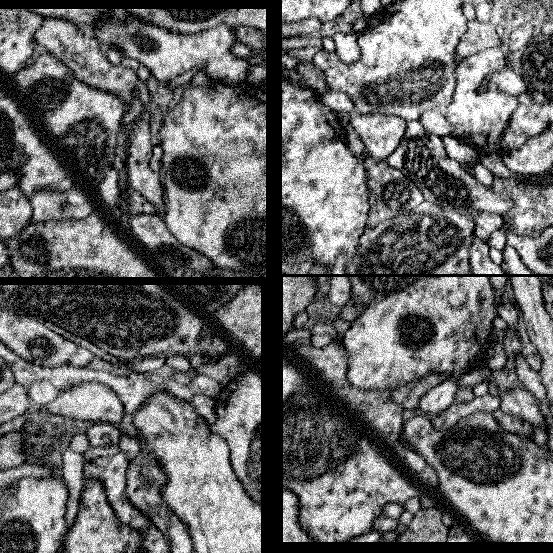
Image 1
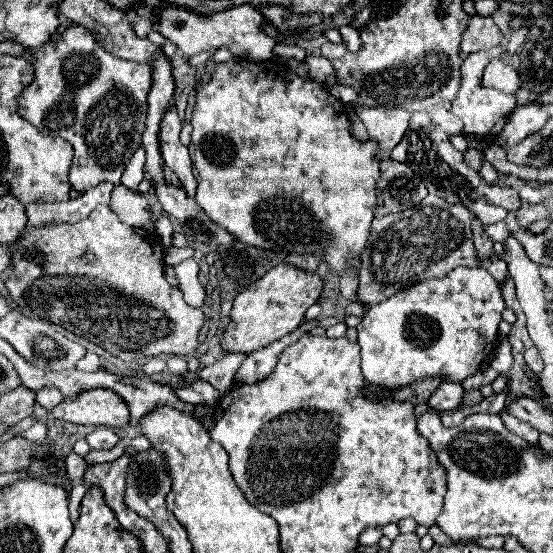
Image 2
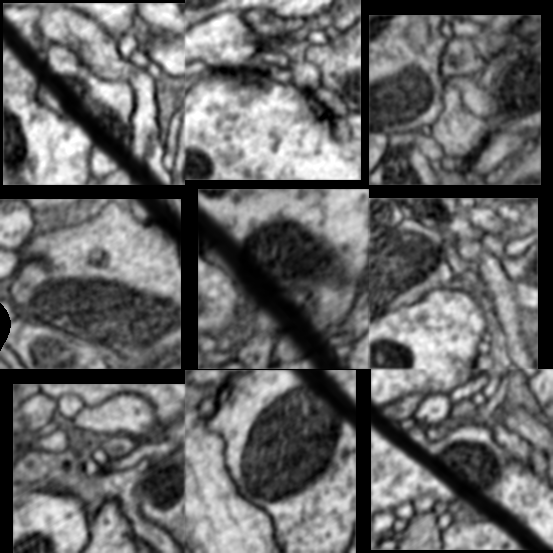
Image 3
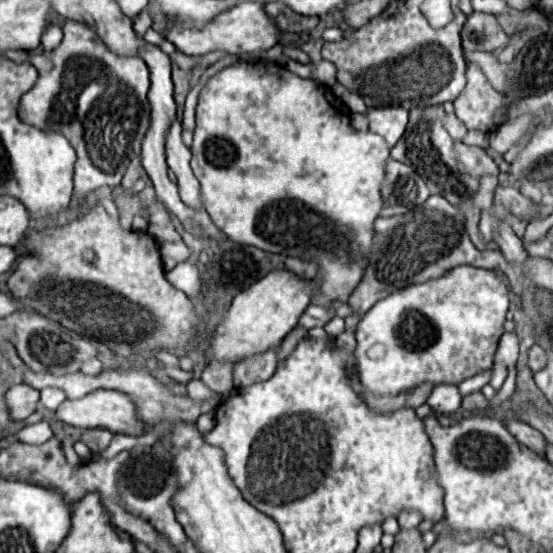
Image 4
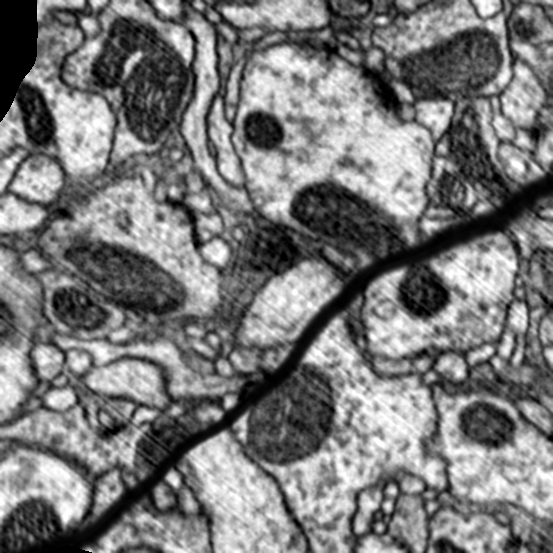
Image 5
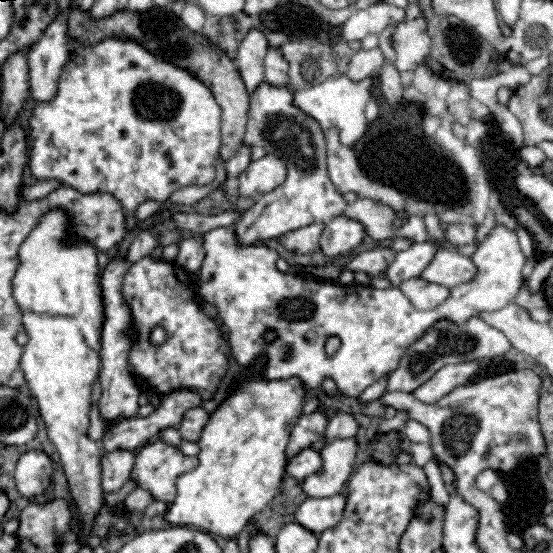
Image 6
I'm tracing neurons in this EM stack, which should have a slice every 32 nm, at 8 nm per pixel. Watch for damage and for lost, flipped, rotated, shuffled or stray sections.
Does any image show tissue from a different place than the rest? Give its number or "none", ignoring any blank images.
6

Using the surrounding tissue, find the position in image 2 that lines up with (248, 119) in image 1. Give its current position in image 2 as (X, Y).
(273, 96)

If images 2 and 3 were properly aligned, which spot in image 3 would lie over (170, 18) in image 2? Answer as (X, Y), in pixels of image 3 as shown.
(156, 38)

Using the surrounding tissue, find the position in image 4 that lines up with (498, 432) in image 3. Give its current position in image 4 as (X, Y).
(509, 422)

